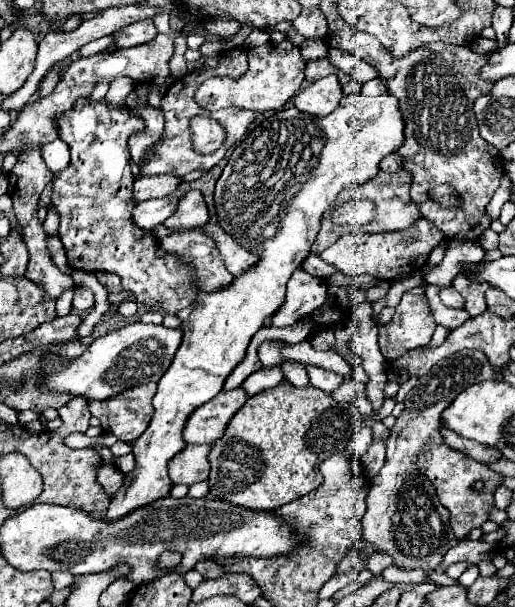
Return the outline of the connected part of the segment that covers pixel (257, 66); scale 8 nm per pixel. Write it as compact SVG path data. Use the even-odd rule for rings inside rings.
M285 40L281 44L267 42L259 48L249 50L249 70L243 76L239 76L239 78L212 77L199 86L194 98L199 106L210 112L227 108L227 106L239 106L239 108L247 108L247 110L259 110L259 112L277 110L291 96L295 96L299 92L305 66L307 66L307 62L301 56L301 50L295 44L291 44L289 40Z

